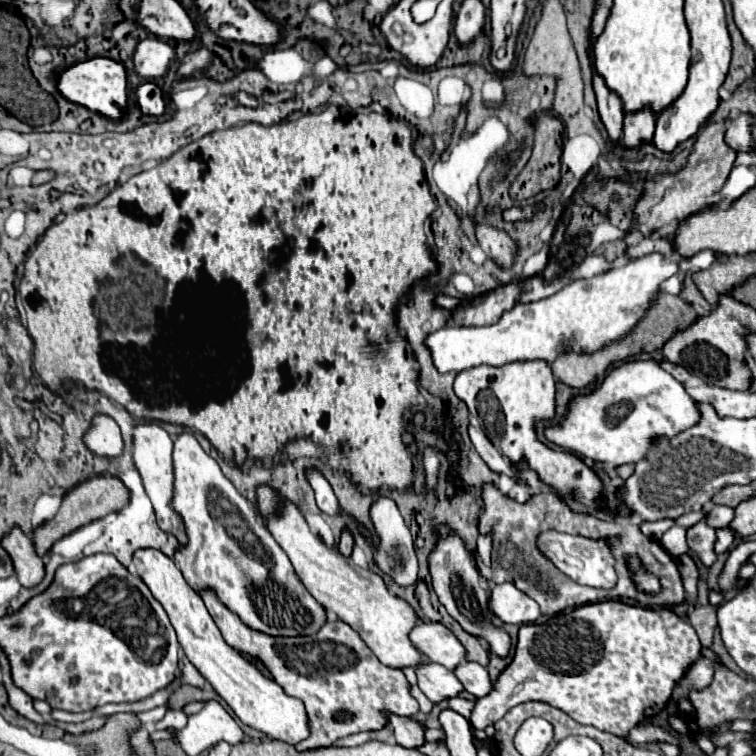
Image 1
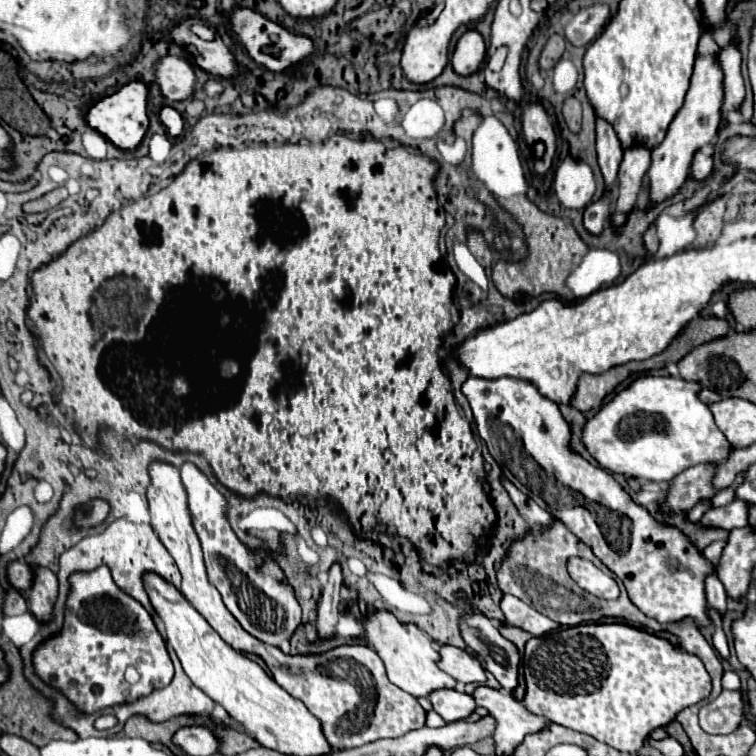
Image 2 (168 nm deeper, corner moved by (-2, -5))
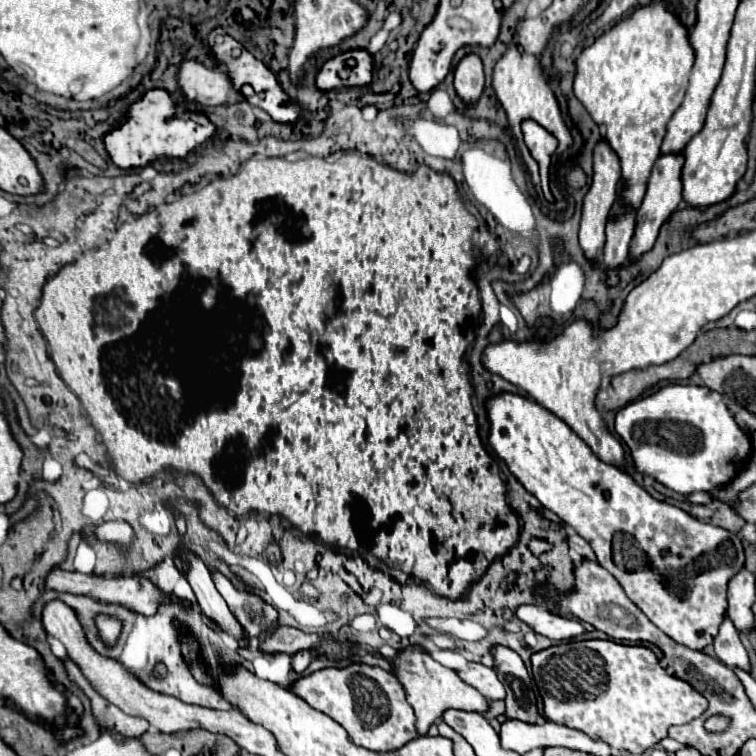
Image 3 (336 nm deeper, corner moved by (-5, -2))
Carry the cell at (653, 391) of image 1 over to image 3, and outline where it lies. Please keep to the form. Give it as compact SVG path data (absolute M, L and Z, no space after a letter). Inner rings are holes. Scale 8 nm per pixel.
M667 384L663 386L663 390L651 396L643 396L621 408L615 418L615 430L629 446L635 468L639 472L655 478L657 482L685 496L693 492L715 492L727 486L737 476L737 472L745 468L753 448L751 438L737 426L721 394L709 390L707 386Z

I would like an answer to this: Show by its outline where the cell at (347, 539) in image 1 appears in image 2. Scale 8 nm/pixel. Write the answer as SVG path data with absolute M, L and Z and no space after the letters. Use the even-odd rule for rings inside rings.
M334 563L330 567L330 577L328 577L328 585L322 591L322 599L320 599L320 609L318 609L318 617L316 617L316 631L318 631L318 639L324 637L332 637L334 625L340 619L340 601L342 601L342 565Z

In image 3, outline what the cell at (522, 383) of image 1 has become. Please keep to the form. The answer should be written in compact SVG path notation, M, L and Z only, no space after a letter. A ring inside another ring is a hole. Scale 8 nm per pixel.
M505 392L491 398L487 410L491 422L489 444L495 454L507 462L527 492L591 544L599 564L615 576L629 600L675 642L691 650L703 650L713 644L727 614L727 584L745 566L741 538L693 518L677 506L655 500L629 474L601 462L561 418L535 400Z

